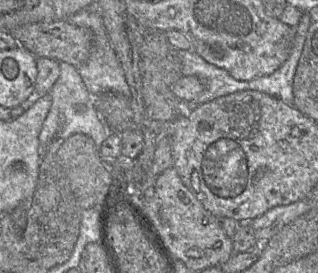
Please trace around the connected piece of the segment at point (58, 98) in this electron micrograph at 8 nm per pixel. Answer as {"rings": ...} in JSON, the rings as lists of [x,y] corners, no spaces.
{"rings":[[[59,62],[59,66],[60,75],[49,92],[52,104],[38,136],[40,161],[47,155],[55,156],[62,143],[73,134],[89,136],[99,151],[102,143],[112,133],[95,109],[94,96],[87,91],[78,69],[65,62]]]}

